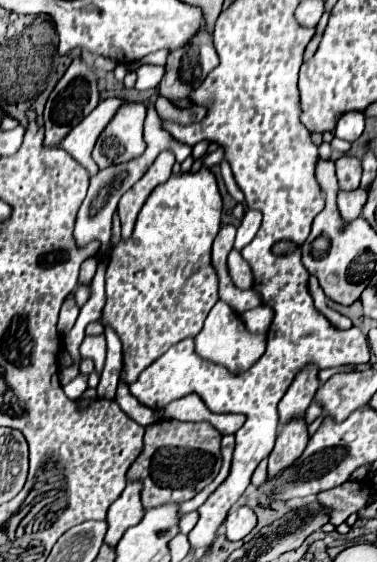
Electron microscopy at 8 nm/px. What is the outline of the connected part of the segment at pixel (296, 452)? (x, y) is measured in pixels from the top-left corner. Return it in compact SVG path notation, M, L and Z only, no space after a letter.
M304 418L284 424L276 436L274 450L268 456L268 476L274 478L280 470L288 468L304 452L308 438L308 424Z

